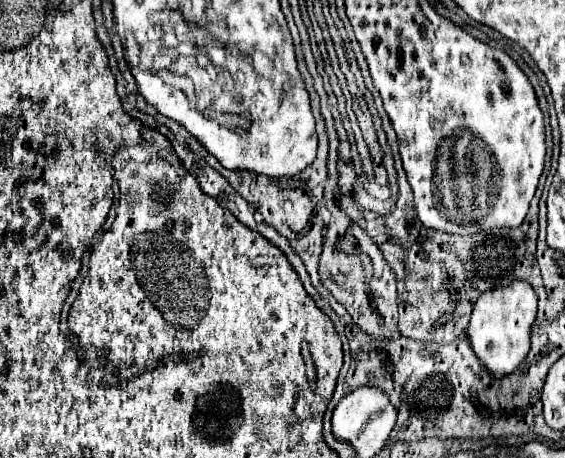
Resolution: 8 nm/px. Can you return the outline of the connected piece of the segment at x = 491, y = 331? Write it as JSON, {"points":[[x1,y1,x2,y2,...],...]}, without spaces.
{"points":[[512,281,506,287,486,291,478,297,466,335,476,357,492,377,510,375,526,359,530,351,530,329,536,319,536,305,538,297,528,281]]}

